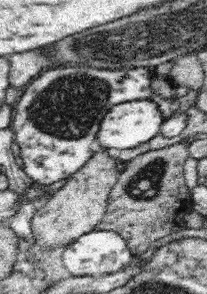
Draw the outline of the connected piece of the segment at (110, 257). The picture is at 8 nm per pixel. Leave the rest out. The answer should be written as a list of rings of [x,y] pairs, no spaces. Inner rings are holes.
[[[95,229],[65,246],[62,261],[71,276],[95,276],[123,270],[132,256],[117,232]]]

